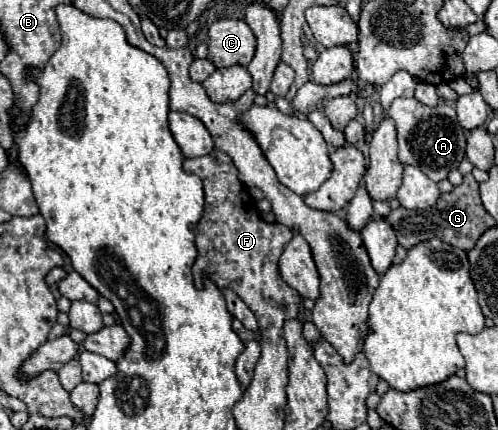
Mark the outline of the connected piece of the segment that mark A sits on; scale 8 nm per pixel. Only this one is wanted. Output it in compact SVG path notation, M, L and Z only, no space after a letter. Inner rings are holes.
M397 98L393 100L387 116L395 120L397 138L399 138L399 160L401 164L417 166L433 182L441 182L449 176L451 170L459 166L465 158L465 132L457 122L455 108L451 104L437 104L435 108L417 102L415 98ZM435 112L435 124L433 124Z

